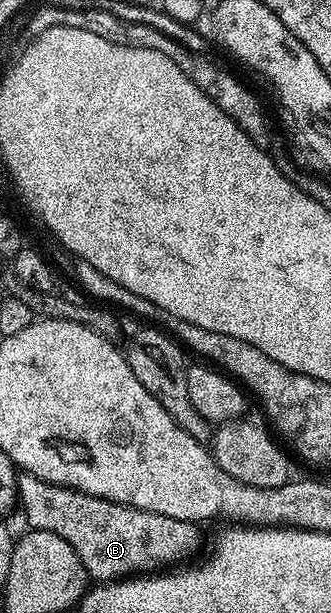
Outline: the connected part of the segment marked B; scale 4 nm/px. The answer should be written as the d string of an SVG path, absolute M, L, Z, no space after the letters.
M18 474L17 498L19 511L21 507L26 521L29 522L28 526L35 531L55 533L67 540L71 549L79 553L79 561L83 561L83 569L89 574L90 580L98 584L127 579L138 573L160 572L170 565L180 564L181 555L193 555L201 547L202 528L198 524L179 521L175 517L163 517L163 513L151 513L122 503L112 503L70 487L44 483L34 475Z

